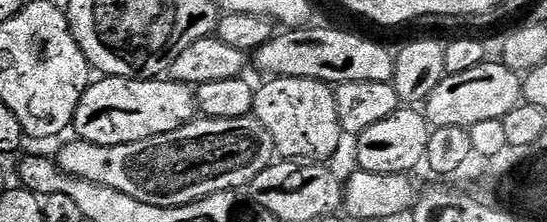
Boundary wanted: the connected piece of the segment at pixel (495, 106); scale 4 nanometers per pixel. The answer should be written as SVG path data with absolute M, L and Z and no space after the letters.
M485 62L474 66L470 70L461 72L450 72L445 75L438 86L427 98L422 111L432 128L441 128L442 126L462 126L468 129L474 126L474 122L483 122L486 118L498 118L503 120L504 116L510 114L512 110L522 103L522 76L519 72L512 72L506 65L499 62Z

